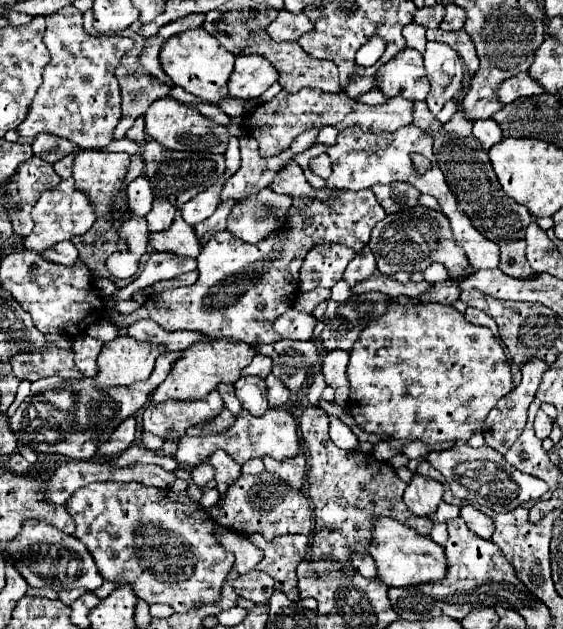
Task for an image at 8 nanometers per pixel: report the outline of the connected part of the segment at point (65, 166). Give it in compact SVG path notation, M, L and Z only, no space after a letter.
M75 153L63 157L61 161L57 161L57 163L53 165L53 169L57 171L57 175L59 175L61 179L69 179L69 177L71 177L71 165L73 165L73 159L75 159Z

